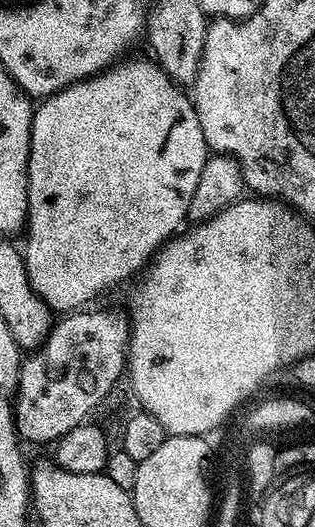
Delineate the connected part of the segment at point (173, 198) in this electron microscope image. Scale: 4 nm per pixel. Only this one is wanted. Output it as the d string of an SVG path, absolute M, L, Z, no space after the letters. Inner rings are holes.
M126 57L95 76L79 80L57 94L52 94L51 97L44 99L33 112L33 127L29 137L29 163L27 164L29 195L23 231L23 239L25 238L23 253L31 288L54 312L76 312L86 304L92 303L89 301L99 297L104 290L127 281L132 274L140 275L148 267L153 255L186 225L189 205L195 196L195 188L199 184L199 175L203 172L203 164L211 156L211 151L203 140L203 128L199 128L199 116L193 107L192 97L176 82L172 82L167 72L158 66L156 61L148 57L147 59L133 57Z

